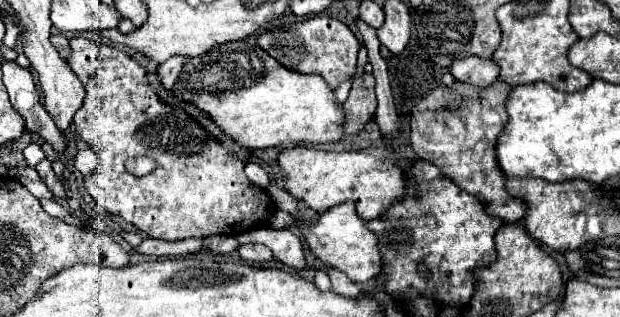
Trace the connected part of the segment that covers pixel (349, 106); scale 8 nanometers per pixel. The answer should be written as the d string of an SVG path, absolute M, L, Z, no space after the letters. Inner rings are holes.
M364 73L354 79L350 95L342 107L346 135L358 135L366 123L374 119L376 113L376 95L374 95L374 75Z

